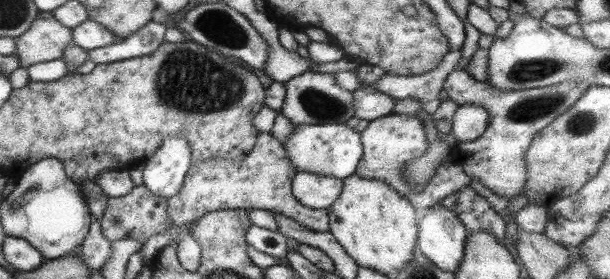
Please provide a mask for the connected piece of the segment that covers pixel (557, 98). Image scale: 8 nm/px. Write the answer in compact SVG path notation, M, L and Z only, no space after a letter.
M452 70L443 81L442 91L446 97L455 101L456 105L474 104L482 106L489 115L486 131L478 139L459 142L457 148L460 149L460 159L455 162L462 166L464 173L469 178L482 182L482 185L485 185L492 193L511 198L519 195L526 179L523 157L530 140L535 133L538 133L539 129L545 128L554 118L564 113L586 91L588 86L589 83L585 81L563 81L546 87L502 91L486 82L476 81L469 76L466 70Z

